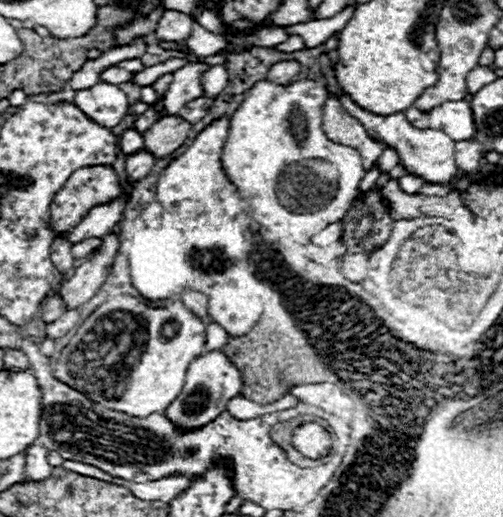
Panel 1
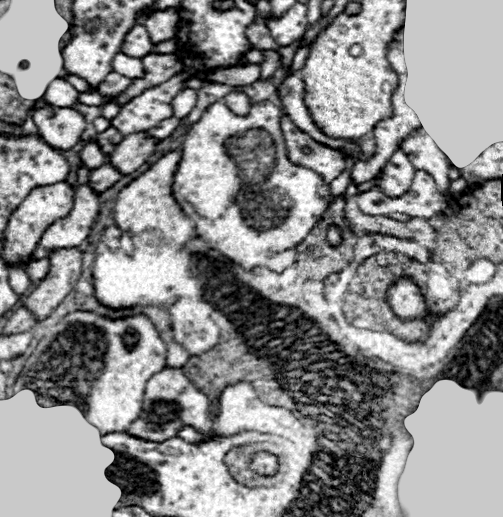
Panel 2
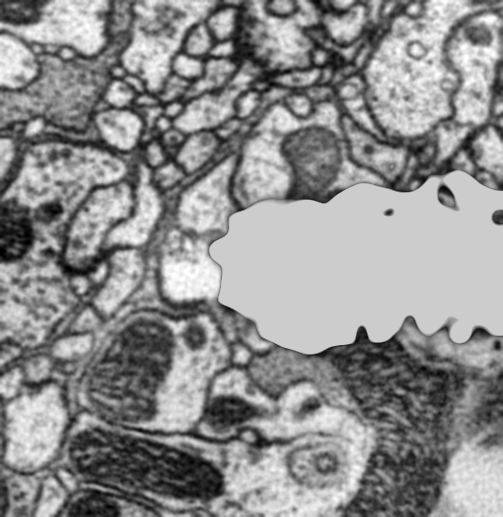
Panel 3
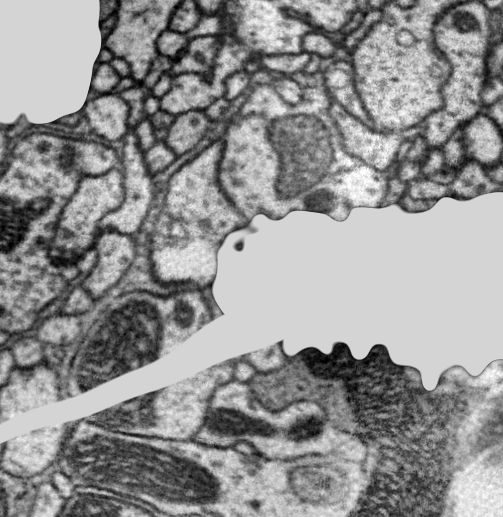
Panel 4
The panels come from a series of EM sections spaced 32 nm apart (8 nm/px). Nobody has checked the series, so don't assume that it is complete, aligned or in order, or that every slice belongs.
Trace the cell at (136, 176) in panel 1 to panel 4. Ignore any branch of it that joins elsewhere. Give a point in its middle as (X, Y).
(160, 157)

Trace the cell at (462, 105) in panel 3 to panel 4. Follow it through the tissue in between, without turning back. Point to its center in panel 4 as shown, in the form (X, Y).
(463, 33)

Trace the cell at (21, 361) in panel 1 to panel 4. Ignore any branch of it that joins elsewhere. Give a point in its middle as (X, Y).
(27, 353)

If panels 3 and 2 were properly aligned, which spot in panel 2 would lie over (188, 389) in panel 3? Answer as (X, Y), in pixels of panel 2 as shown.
(126, 388)

